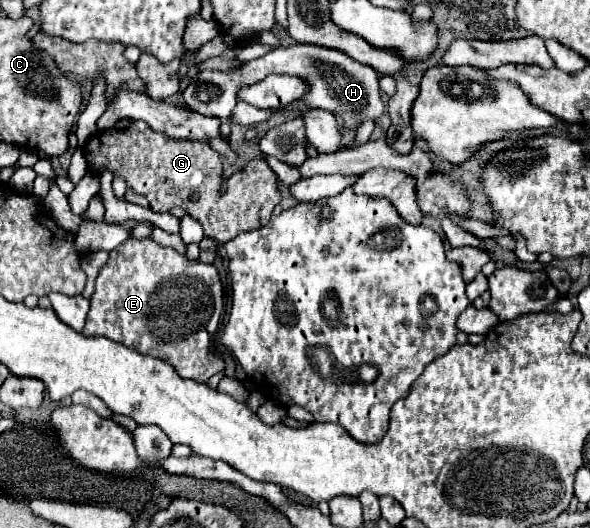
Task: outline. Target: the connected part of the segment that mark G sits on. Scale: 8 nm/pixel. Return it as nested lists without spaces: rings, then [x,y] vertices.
[[[133,122],[125,130],[97,132],[85,146],[85,158],[91,172],[111,170],[121,174],[137,194],[149,200],[153,212],[165,214],[173,206],[185,208],[189,216],[201,220],[205,236],[217,244],[265,226],[283,196],[277,186],[277,174],[265,160],[253,158],[243,170],[225,178],[223,158],[207,142],[175,140],[155,132],[147,122]]]

